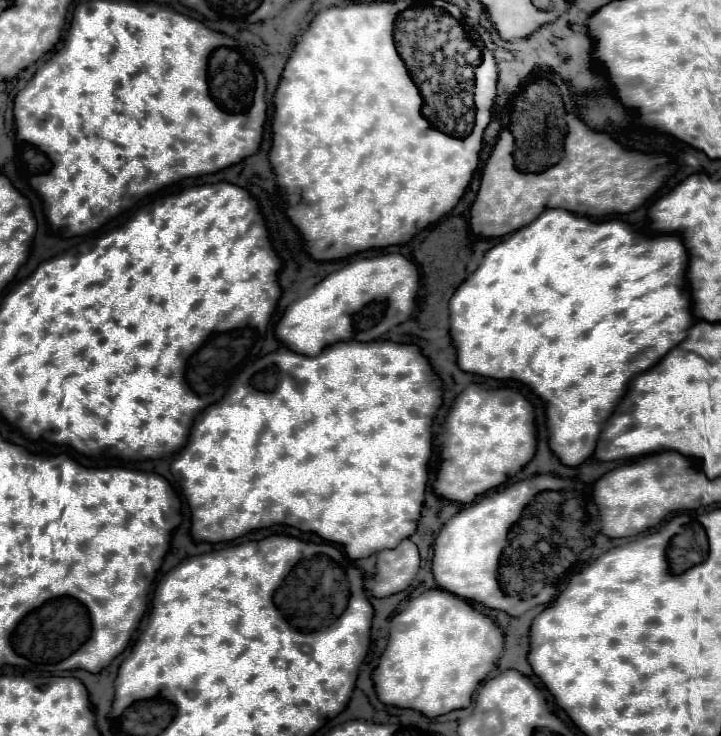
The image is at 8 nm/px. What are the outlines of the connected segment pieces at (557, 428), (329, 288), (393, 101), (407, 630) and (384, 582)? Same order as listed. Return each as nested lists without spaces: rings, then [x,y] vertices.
[[[547,209],[543,211],[533,223],[527,227],[511,233],[505,237],[505,241],[491,247],[481,265],[471,273],[471,277],[465,279],[453,293],[449,301],[449,335],[453,339],[453,345],[457,349],[457,365],[465,373],[475,373],[491,379],[513,379],[527,385],[547,407],[545,407],[545,421],[549,429],[549,449],[551,453],[569,467],[581,465],[585,459],[589,459],[595,451],[599,433],[607,417],[613,413],[615,405],[619,403],[621,395],[625,393],[627,383],[647,369],[651,369],[669,349],[679,345],[687,329],[693,325],[693,313],[691,313],[691,301],[689,291],[685,289],[685,269],[687,269],[687,251],[677,235],[643,235],[633,229],[629,229],[627,223],[621,223],[617,219],[609,221],[591,221],[583,215],[573,215],[565,209]]]
[[[397,253],[357,259],[325,277],[309,295],[293,301],[275,325],[277,341],[307,357],[341,341],[369,343],[407,321],[419,289],[417,267]]]
[[[395,1],[395,3],[351,3],[347,7],[329,7],[323,9],[315,15],[315,19],[309,25],[309,31],[305,31],[295,45],[293,53],[289,55],[289,61],[281,73],[281,81],[277,85],[275,93],[275,115],[273,115],[273,145],[269,153],[269,163],[275,171],[275,181],[277,187],[283,189],[287,209],[285,215],[291,219],[291,223],[299,229],[303,241],[305,241],[305,251],[315,259],[315,261],[337,261],[351,257],[355,253],[363,253],[369,249],[383,249],[391,245],[401,245],[413,239],[421,229],[425,229],[429,223],[435,223],[441,215],[449,213],[465,193],[477,165],[479,165],[479,151],[483,143],[483,131],[491,119],[491,107],[493,107],[497,93],[497,65],[494,57],[486,48],[482,50],[482,63],[475,68],[475,85],[473,100],[475,109],[475,125],[471,135],[465,139],[451,139],[449,135],[443,135],[441,131],[435,131],[421,115],[419,107],[423,105],[423,99],[419,99],[419,89],[415,83],[411,83],[411,77],[407,75],[405,63],[399,59],[395,43],[393,43],[393,23],[399,11],[405,9],[405,3]]]
[[[431,589],[419,597],[413,597],[407,607],[391,619],[387,647],[379,659],[379,665],[373,669],[371,679],[381,703],[399,709],[413,709],[425,717],[439,717],[471,705],[475,687],[493,671],[501,651],[503,633],[487,615],[475,611],[465,599],[459,599],[443,589]]]
[[[409,539],[401,541],[395,549],[383,549],[377,553],[375,575],[369,593],[377,599],[399,593],[411,585],[419,569],[419,553]]]

